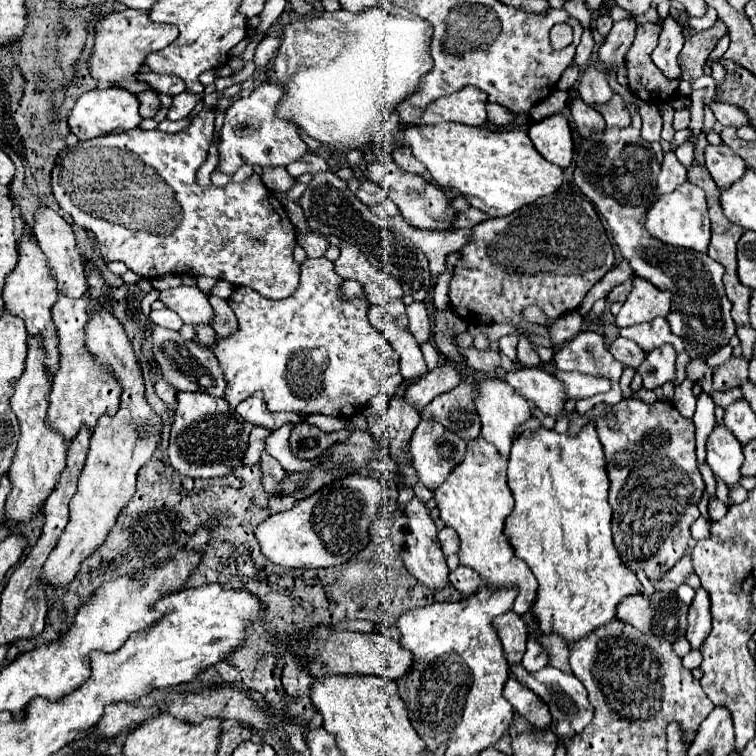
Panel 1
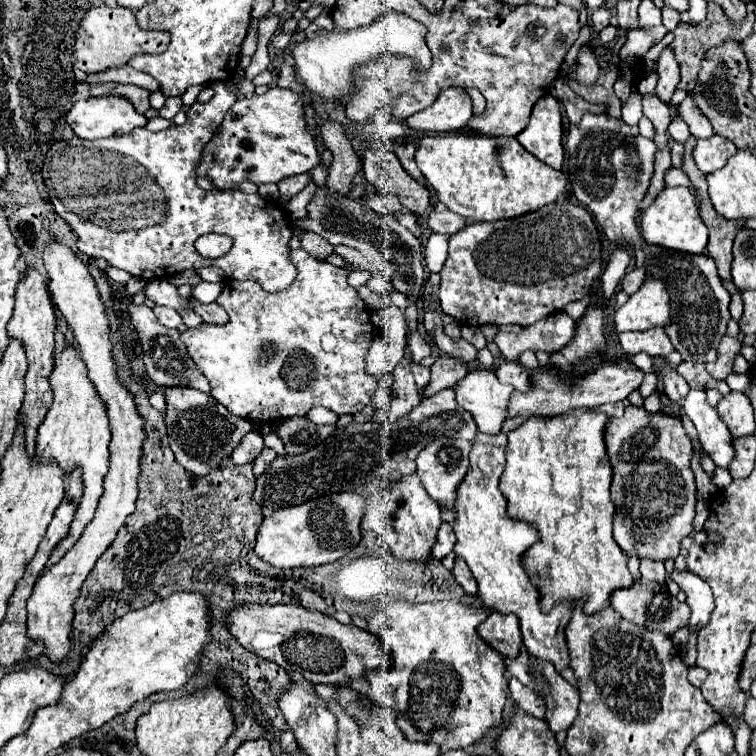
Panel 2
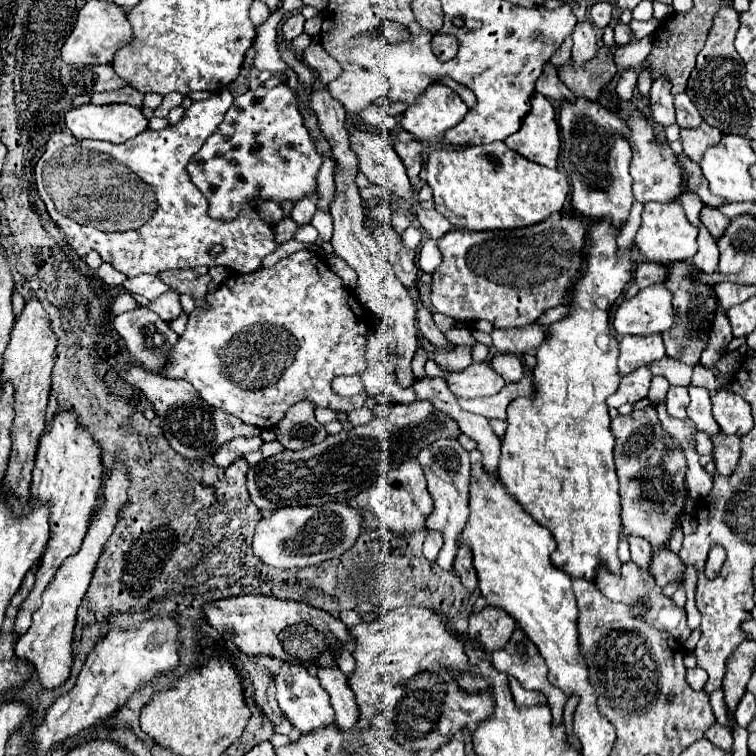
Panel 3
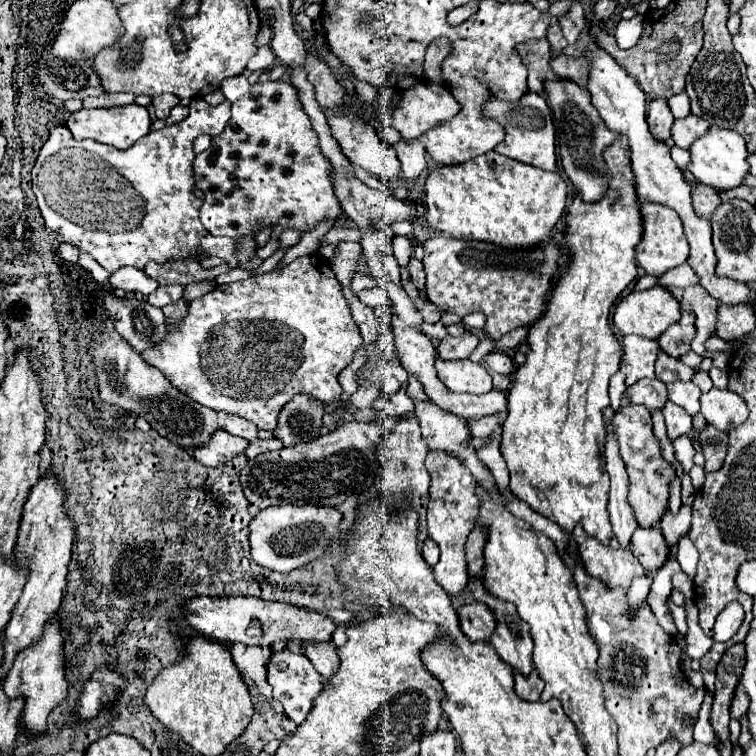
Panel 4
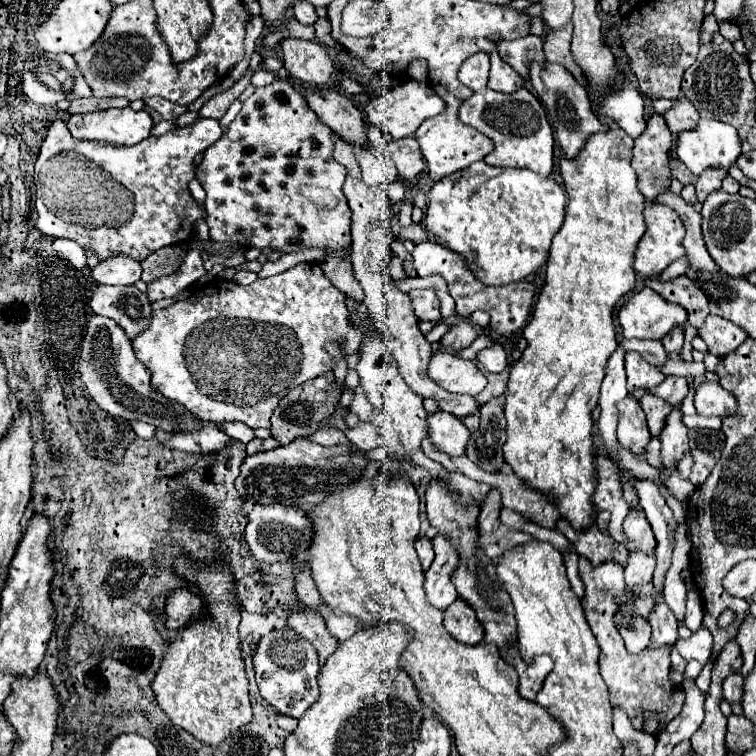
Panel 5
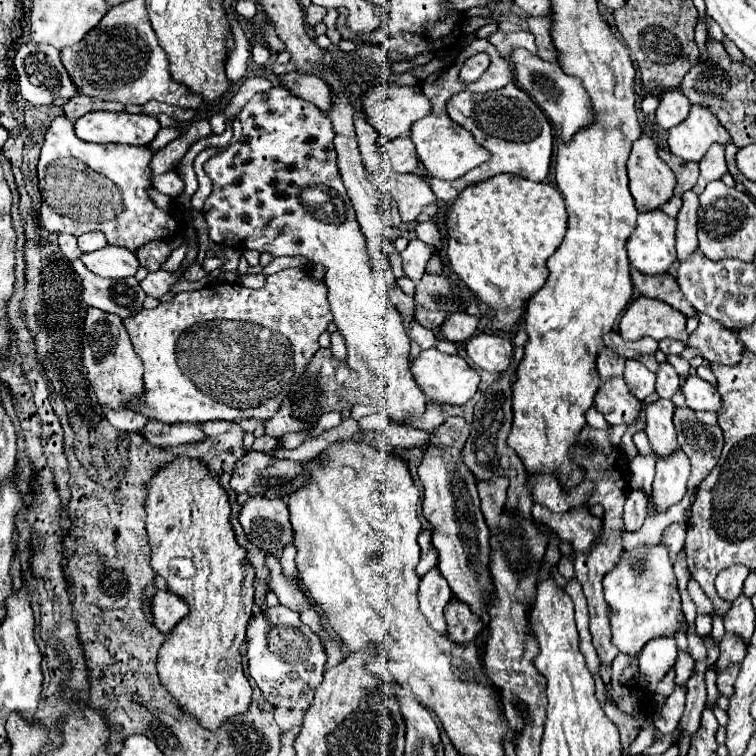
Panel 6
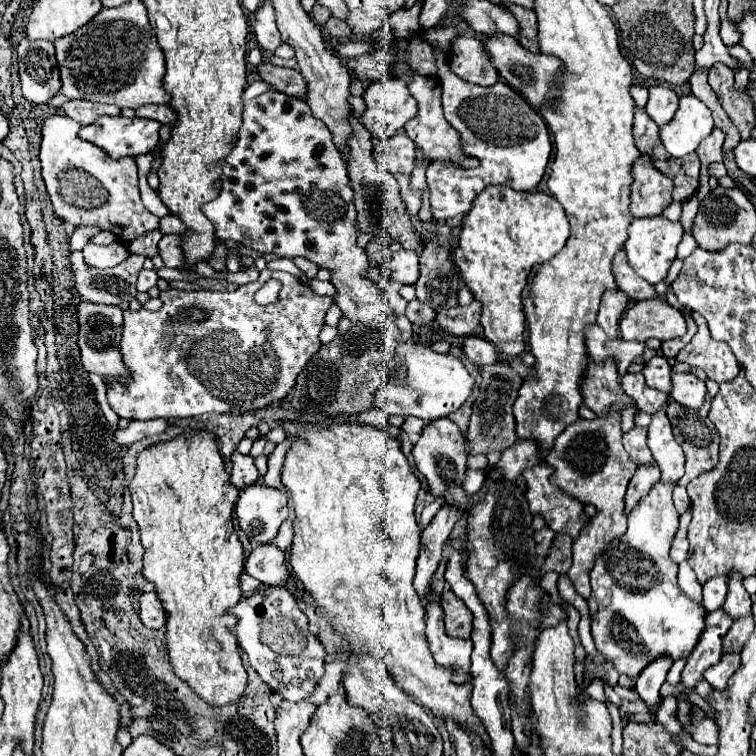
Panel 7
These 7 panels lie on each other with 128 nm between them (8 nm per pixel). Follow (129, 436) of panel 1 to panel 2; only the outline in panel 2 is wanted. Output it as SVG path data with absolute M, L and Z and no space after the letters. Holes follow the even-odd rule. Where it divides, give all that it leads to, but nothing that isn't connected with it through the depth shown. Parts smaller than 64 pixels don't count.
M50 242L44 252L44 262L46 270L50 276L50 292L52 298L66 318L70 330L74 332L74 338L78 342L82 360L86 362L88 368L88 378L96 386L100 398L106 404L108 410L108 420L112 428L112 440L110 440L110 466L108 474L104 476L104 494L100 498L100 504L96 508L96 516L88 526L84 528L80 540L74 544L74 548L58 562L54 564L44 576L36 580L34 592L28 598L28 636L32 640L38 640L44 644L44 654L60 664L72 644L70 644L70 632L72 632L72 618L74 618L74 602L80 596L82 584L86 576L92 572L96 560L104 554L104 550L112 544L116 538L116 532L122 526L122 514L132 514L136 496L138 496L138 486L136 486L136 476L140 472L140 458L142 458L142 444L144 444L144 420L140 420L140 414L136 412L134 396L120 386L116 378L116 364L110 354L110 328L108 328L108 318L104 304L100 300L100 294L96 290L94 278L88 274L88 268L84 266L82 260L76 258L76 254L60 244L60 242Z

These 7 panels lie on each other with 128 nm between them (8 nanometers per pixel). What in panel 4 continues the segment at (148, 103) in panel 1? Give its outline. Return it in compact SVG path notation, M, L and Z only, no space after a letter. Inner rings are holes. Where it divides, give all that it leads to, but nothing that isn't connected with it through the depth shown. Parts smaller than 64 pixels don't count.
M104 92L102 96L82 100L84 108L110 108L110 106L126 106L126 104L134 104L134 94L130 94L130 92L128 94Z

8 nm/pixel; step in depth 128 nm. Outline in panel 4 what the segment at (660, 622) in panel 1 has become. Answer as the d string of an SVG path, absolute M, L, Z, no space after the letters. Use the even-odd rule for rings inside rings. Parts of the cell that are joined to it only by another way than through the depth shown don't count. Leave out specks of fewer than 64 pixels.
M580 524L572 530L574 542L578 546L578 556L586 566L586 572L602 578L606 584L628 588L634 576L642 576L644 568L628 550L614 550L606 544L600 544L596 538L586 536Z

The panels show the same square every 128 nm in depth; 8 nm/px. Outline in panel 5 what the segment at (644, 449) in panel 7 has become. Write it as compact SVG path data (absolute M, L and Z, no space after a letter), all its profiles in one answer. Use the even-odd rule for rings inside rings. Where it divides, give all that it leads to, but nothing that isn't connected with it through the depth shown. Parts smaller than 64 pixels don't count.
M636 478L634 490L638 494L640 506L646 512L646 518L654 530L656 536L656 570L654 570L654 584L656 588L664 590L664 576L670 566L672 558L672 546L674 546L674 530L676 520L672 516L672 510L666 506L664 496L658 490L658 484L650 478Z

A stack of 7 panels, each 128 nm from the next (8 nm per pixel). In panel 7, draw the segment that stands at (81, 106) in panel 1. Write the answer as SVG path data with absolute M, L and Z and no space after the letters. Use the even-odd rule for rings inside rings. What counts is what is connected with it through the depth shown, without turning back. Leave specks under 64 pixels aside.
M100 116L100 120L96 120L96 124L90 124L90 126L84 126L80 130L80 138L90 142L90 144L96 144L98 148L102 148L112 160L120 160L120 158L136 158L140 154L148 154L152 152L156 146L158 146L158 130L160 130L160 124L156 124L154 120L144 120L144 118L124 118L124 116Z

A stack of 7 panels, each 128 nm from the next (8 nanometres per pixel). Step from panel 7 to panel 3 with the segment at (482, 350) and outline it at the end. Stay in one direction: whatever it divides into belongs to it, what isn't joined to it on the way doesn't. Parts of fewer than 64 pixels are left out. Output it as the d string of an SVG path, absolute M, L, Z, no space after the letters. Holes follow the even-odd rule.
M496 354L490 360L490 366L508 382L516 382L524 376L522 360L516 354Z

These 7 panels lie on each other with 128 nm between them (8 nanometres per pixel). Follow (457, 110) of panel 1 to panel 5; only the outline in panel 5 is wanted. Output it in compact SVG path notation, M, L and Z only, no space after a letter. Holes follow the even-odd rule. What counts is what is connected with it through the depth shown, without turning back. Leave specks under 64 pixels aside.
M408 80L406 84L394 86L388 92L384 92L382 96L372 98L366 106L366 118L370 120L370 124L374 124L382 132L386 132L392 140L398 140L398 138L414 134L426 118L436 116L440 110L444 110L444 102L440 100L440 96L436 96L436 92L432 92L432 88L426 82Z

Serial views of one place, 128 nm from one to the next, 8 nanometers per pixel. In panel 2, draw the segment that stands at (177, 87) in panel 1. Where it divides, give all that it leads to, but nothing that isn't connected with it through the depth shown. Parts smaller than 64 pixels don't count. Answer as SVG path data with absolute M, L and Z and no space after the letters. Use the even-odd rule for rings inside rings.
M128 66L108 68L108 70L96 72L96 74L86 74L84 82L86 82L86 84L96 84L96 82L116 82L116 84L134 84L134 86L146 88L146 90L150 90L150 92L156 92L156 90L158 90L158 82L156 82L150 74L136 72L134 68L128 68Z

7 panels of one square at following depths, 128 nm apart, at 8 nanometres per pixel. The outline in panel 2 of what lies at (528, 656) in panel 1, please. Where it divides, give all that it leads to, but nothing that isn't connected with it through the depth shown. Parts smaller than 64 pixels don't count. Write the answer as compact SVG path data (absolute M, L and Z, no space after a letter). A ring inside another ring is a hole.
M474 444L470 452L470 470L464 476L458 488L458 502L456 502L456 556L462 556L470 566L476 582L478 582L478 596L482 604L490 610L500 614L516 614L520 620L520 630L524 638L524 646L532 656L540 660L548 660L554 664L556 672L562 672L570 666L570 656L566 648L564 628L572 618L572 600L564 600L556 604L548 614L540 610L540 592L530 582L528 572L522 566L524 552L540 540L536 528L522 520L510 520L506 514L508 500L498 488L498 478L504 472L504 450L486 444Z

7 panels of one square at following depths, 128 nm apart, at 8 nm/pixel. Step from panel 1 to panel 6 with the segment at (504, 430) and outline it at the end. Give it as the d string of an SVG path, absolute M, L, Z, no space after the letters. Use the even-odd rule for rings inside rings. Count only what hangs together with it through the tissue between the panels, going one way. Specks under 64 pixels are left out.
M436 348L422 350L414 362L412 362L412 376L420 390L426 394L426 400L432 404L450 404L450 406L462 406L466 404L478 390L480 376L468 366L468 362L460 356L442 354Z

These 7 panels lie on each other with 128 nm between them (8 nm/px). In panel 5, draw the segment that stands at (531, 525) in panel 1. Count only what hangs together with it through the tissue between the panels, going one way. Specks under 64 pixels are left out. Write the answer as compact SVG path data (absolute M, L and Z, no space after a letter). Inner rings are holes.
M608 120L608 126L608 132L588 136L576 158L560 158L560 174L568 194L566 220L552 240L546 280L524 328L528 346L522 352L522 358L510 368L506 394L508 440L504 444L504 460L510 464L514 474L528 480L528 484L548 488L548 492L558 498L560 514L568 518L572 526L582 528L592 524L594 514L594 506L590 502L596 488L594 454L590 452L596 450L592 442L592 410L598 404L604 364L618 346L612 312L620 298L636 286L632 252L636 248L636 240L644 234L642 210L646 206L644 196L640 196L636 188L636 174L630 166L634 138L630 138L612 120Z

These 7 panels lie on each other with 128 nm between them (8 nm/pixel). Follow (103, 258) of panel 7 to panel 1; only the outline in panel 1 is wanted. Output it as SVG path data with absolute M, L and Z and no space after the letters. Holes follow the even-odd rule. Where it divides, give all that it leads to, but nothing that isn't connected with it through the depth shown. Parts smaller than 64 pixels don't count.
M178 286L160 292L160 300L166 308L174 310L184 324L210 324L212 322L212 306L208 296L192 286Z

